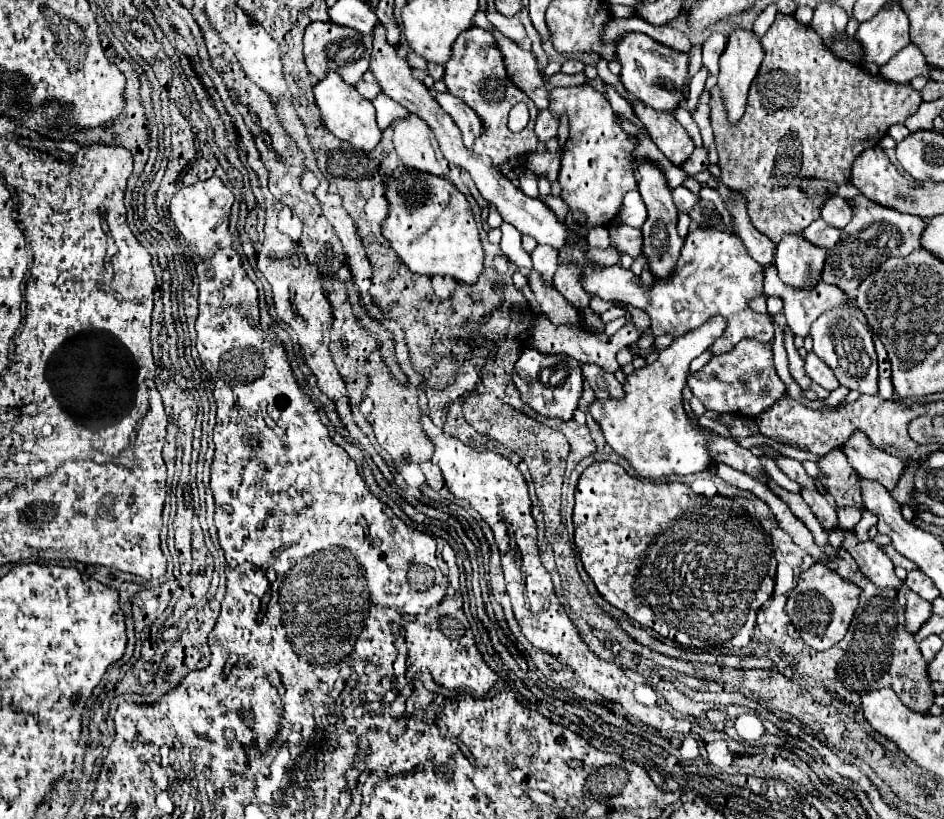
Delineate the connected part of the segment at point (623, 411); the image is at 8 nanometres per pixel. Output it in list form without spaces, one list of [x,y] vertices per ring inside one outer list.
[[[712,316],[702,326],[682,334],[668,348],[660,350],[654,364],[634,370],[624,384],[626,396],[622,400],[596,400],[590,406],[590,414],[600,424],[606,442],[614,452],[624,456],[642,478],[656,480],[670,474],[686,476],[702,472],[710,464],[706,440],[716,434],[690,424],[682,406],[682,388],[686,386],[690,362],[708,350],[708,346],[722,336],[724,328],[726,320],[722,316]]]

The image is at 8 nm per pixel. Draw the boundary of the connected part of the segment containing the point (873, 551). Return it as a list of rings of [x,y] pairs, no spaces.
[[[848,534],[846,540],[842,542],[842,548],[852,554],[860,572],[864,576],[868,576],[876,586],[894,588],[894,590],[900,590],[904,586],[894,574],[892,560],[888,558],[886,552],[880,550],[880,546],[876,542],[872,542],[872,540],[860,542],[856,538],[856,534]]]

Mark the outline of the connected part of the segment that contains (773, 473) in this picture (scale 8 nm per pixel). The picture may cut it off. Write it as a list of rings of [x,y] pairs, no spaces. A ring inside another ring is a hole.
[[[759,457],[759,460],[766,468],[768,474],[770,474],[771,478],[782,488],[793,492],[793,493],[800,493],[801,492],[801,485],[797,482],[791,480],[788,478],[787,475],[785,475],[782,471],[779,470],[779,468],[776,466],[774,460],[768,457]]]

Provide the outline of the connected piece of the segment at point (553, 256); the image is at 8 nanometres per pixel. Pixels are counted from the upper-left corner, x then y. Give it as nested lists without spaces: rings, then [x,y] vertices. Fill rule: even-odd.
[[[538,246],[532,252],[532,262],[534,262],[534,270],[540,272],[542,278],[550,282],[550,286],[554,286],[554,272],[560,266],[558,250],[554,250],[552,246]]]

